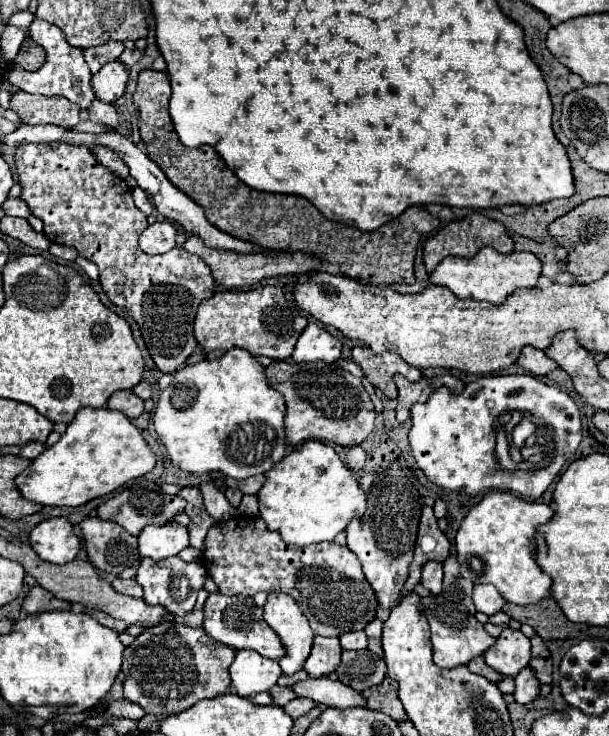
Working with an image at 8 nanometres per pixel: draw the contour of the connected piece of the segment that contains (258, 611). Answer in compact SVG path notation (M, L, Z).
M218 591L210 593L204 603L204 629L214 641L224 643L232 649L250 649L274 661L286 655L286 649L282 649L282 641L278 641L278 635L266 625L262 617L262 607L258 607L252 597L226 597Z

